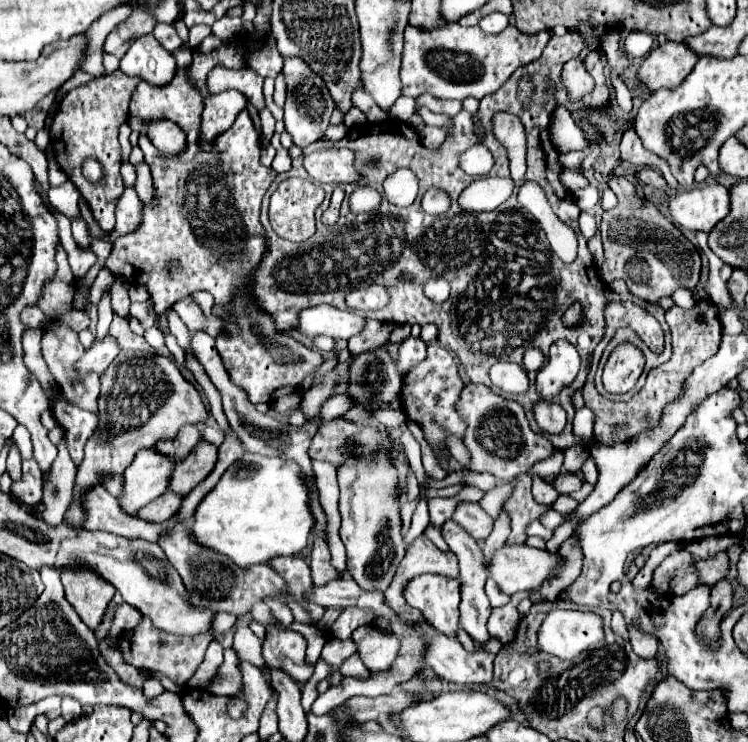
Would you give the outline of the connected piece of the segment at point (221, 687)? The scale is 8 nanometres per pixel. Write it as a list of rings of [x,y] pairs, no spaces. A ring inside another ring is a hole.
[[[225,650],[225,660],[217,668],[217,676],[205,686],[205,690],[213,694],[225,694],[225,696],[233,696],[241,692],[241,674],[237,664],[239,664],[237,654],[233,650]]]

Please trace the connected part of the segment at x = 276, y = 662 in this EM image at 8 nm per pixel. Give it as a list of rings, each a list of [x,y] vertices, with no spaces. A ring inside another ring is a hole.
[[[281,624],[265,626],[263,658],[267,664],[285,670],[297,682],[307,682],[313,674],[313,668],[305,666],[305,648],[307,642],[299,632]]]

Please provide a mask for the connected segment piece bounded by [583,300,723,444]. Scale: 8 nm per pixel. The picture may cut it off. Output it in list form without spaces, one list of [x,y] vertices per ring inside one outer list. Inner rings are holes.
[[[699,300],[687,310],[683,310],[679,306],[671,306],[665,312],[665,320],[667,320],[667,324],[671,328],[671,334],[673,334],[673,356],[671,356],[669,362],[665,362],[665,364],[661,364],[661,366],[657,366],[649,372],[647,384],[629,402],[609,402],[609,400],[605,400],[593,384],[593,374],[595,374],[595,368],[597,368],[597,360],[591,364],[591,372],[589,372],[587,382],[583,386],[583,398],[585,398],[585,406],[595,414],[593,434],[595,434],[595,440],[599,444],[621,442],[621,440],[625,440],[625,436],[633,438],[633,436],[639,436],[645,430],[657,428],[657,424],[661,422],[665,406],[681,394],[683,384],[689,378],[689,374],[693,374],[695,366],[703,364],[707,358],[711,358],[719,350],[723,328],[721,328],[721,322],[719,322],[719,308],[713,302]],[[615,424],[627,424],[627,426],[631,426],[631,430],[613,438],[611,430],[613,430]]]

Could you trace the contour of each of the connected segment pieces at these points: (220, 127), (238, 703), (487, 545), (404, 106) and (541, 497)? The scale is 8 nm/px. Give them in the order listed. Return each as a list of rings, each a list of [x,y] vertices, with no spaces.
[[[227,90],[221,94],[211,94],[205,100],[203,122],[201,122],[201,146],[209,150],[213,138],[219,132],[225,132],[237,118],[237,114],[245,108],[245,100],[235,90]]]
[[[230,697],[228,702],[228,712],[232,718],[240,718],[244,714],[246,707],[247,705],[243,700]]]
[[[505,512],[499,514],[494,523],[493,530],[487,539],[481,544],[484,553],[484,566],[489,563],[494,552],[502,547],[509,536],[509,518],[505,518]]]
[[[407,96],[397,98],[397,102],[389,108],[389,116],[395,120],[401,120],[401,122],[407,122],[413,114],[415,114],[415,100],[407,98]]]
[[[533,476],[533,498],[543,502],[543,504],[553,504],[557,500],[559,492],[555,490],[553,484],[545,482],[541,476]]]

